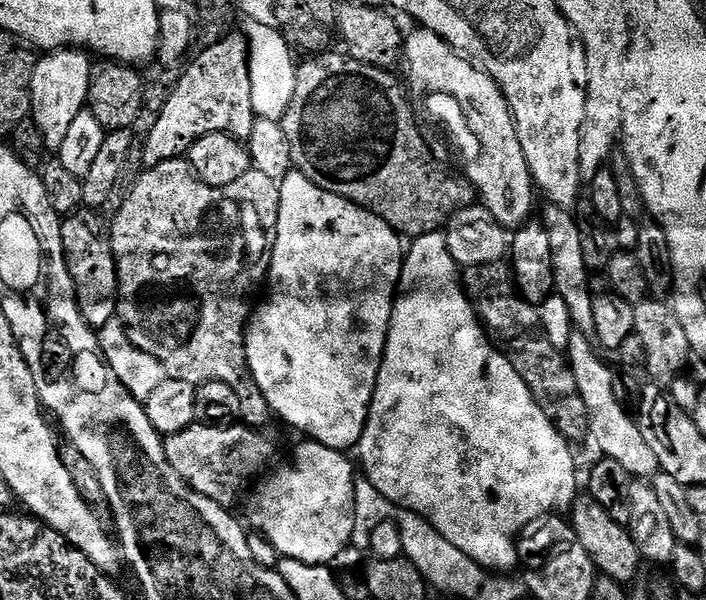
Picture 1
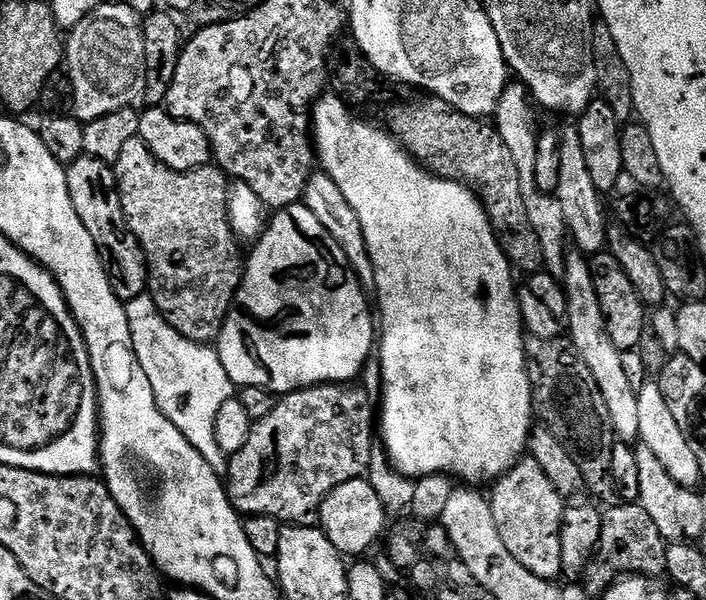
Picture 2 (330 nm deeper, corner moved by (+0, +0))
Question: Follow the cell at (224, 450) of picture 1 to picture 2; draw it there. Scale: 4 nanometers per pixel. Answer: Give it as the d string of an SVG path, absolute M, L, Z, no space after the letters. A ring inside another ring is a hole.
M325 382L314 388L301 388L281 395L266 418L255 421L246 438L246 446L226 464L228 501L245 517L269 516L288 526L300 526L319 513L322 502L338 486L369 475L374 444L374 400L360 386Z

